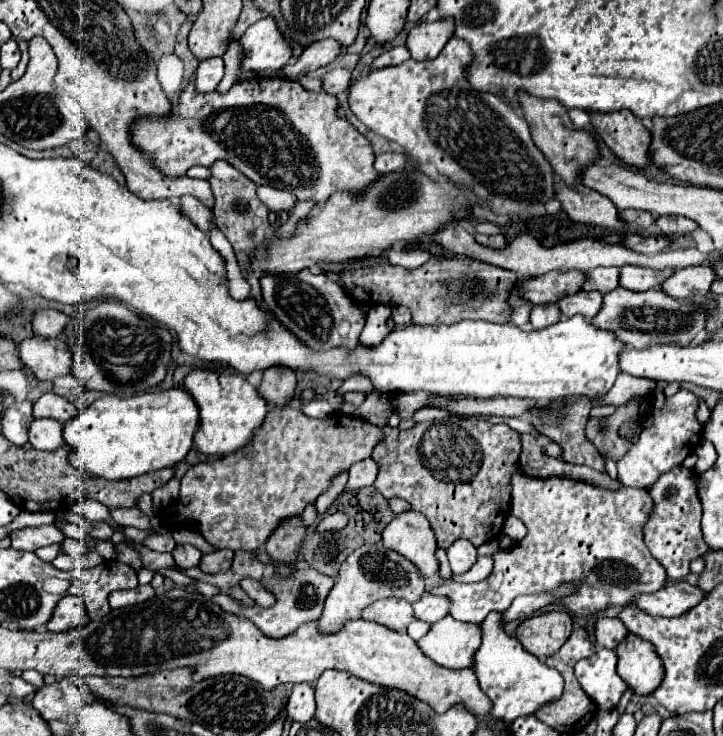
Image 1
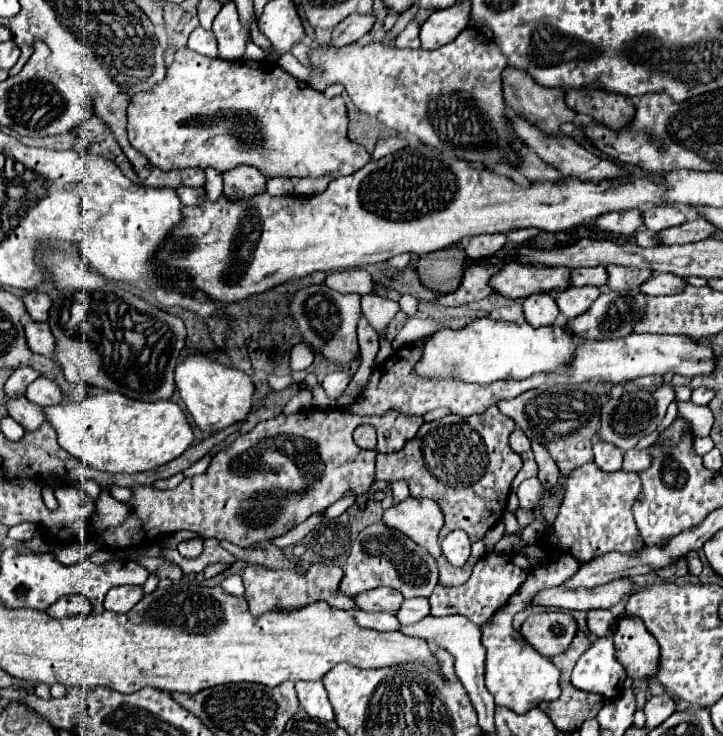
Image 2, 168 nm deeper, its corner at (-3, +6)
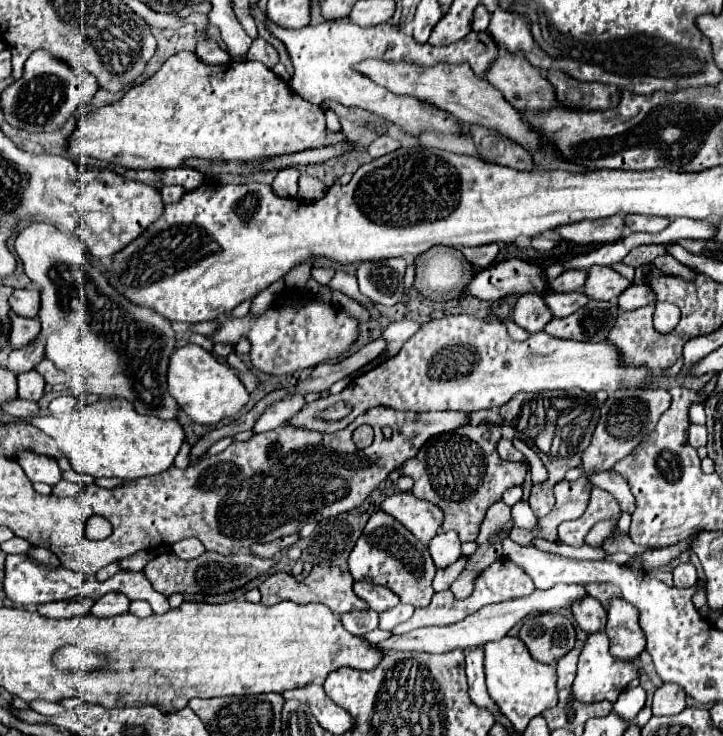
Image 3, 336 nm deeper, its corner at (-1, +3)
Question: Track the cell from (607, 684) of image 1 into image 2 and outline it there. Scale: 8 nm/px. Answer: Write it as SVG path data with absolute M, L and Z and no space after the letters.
M597 638L591 648L577 660L571 674L571 684L611 700L613 696L621 694L625 678L625 668L615 658L613 640Z

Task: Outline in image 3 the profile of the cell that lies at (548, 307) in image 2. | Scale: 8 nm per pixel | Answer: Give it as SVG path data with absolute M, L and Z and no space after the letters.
M523 293L517 297L517 303L511 313L511 321L523 327L529 333L539 333L553 319L543 297L539 293Z

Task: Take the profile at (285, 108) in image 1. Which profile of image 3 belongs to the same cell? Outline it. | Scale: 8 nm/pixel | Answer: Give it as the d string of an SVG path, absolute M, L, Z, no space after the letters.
M181 51L173 57L169 57L163 63L163 67L155 75L151 75L147 81L143 81L141 85L135 85L133 89L129 89L119 101L103 105L103 107L93 109L91 113L79 117L73 133L67 137L67 151L75 159L77 157L91 157L91 159L109 161L109 163L115 163L115 165L121 165L121 167L127 167L127 169L175 169L175 167L181 167L187 157L197 157L197 159L207 159L207 161L255 161L255 159L305 151L305 149L313 149L313 147L323 147L327 143L337 143L339 139L345 139L345 135L343 133L333 133L333 135L325 133L325 123L323 123L321 109L317 105L311 105L311 103L303 101L303 97L293 95L289 85L283 79L279 79L271 69L267 69L263 63L259 63L259 61L231 61L231 63L225 63L225 65L207 65L207 63L199 61L195 53Z

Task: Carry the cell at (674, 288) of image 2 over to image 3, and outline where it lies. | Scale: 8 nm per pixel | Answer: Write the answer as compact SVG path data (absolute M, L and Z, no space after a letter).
M631 285L619 295L617 307L623 309L623 311L631 311L631 309L637 309L637 307L645 307L647 303L651 303L651 299L653 299L653 295L651 295L649 287Z

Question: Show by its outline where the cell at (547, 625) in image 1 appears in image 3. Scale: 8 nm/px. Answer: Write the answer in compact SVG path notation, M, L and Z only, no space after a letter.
M541 613L523 623L521 641L527 645L533 659L555 663L573 649L575 629L563 615Z

